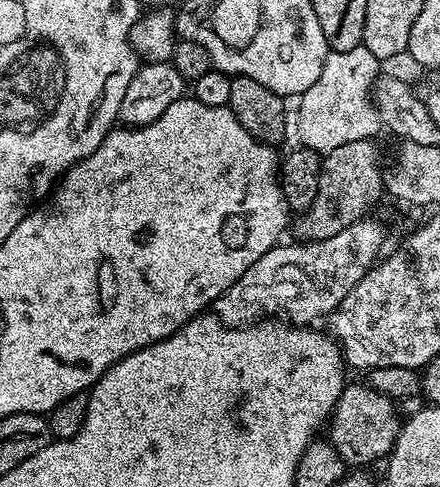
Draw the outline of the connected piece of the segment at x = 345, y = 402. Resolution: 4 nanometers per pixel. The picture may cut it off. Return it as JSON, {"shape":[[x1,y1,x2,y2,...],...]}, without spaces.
{"shape":[[352,382,343,388,334,413,328,421,328,440,347,465,362,468,389,455,402,425,401,417,398,418,394,407,393,399,364,384,362,386]]}

